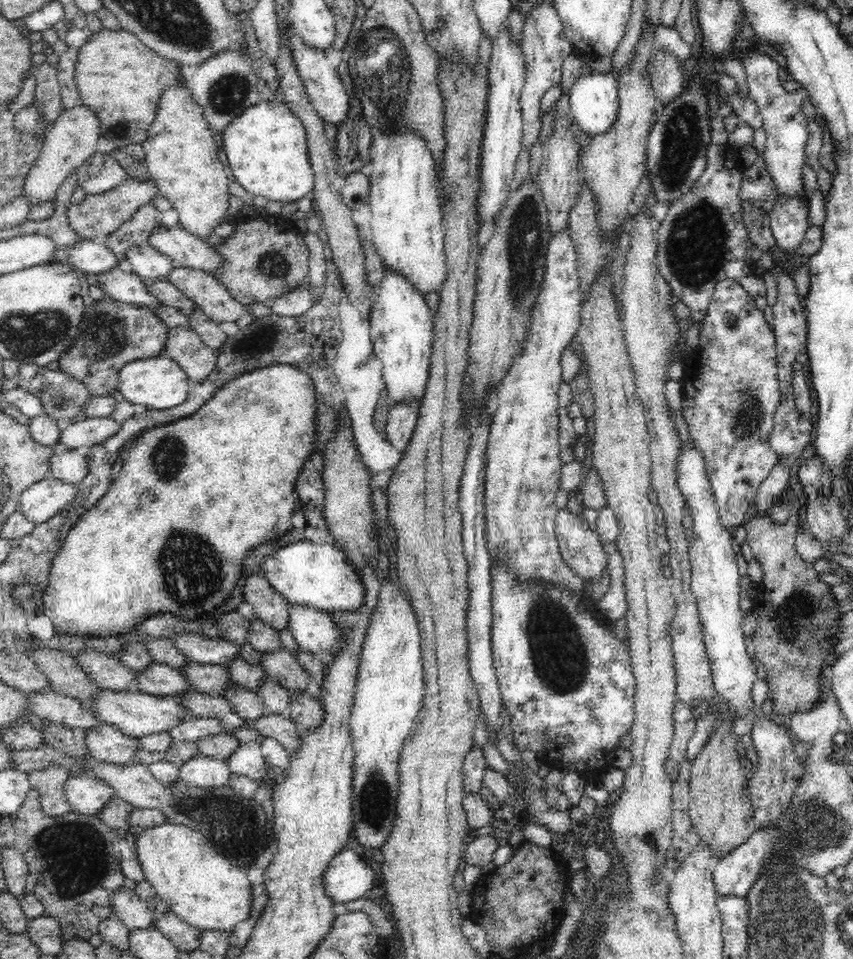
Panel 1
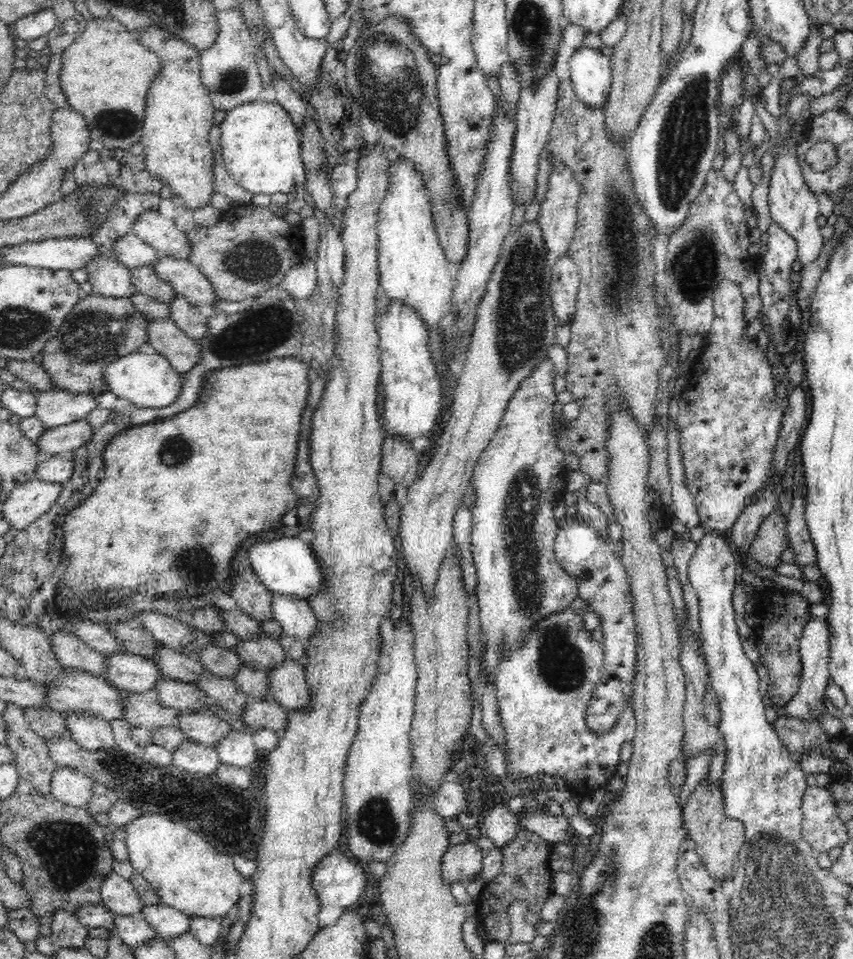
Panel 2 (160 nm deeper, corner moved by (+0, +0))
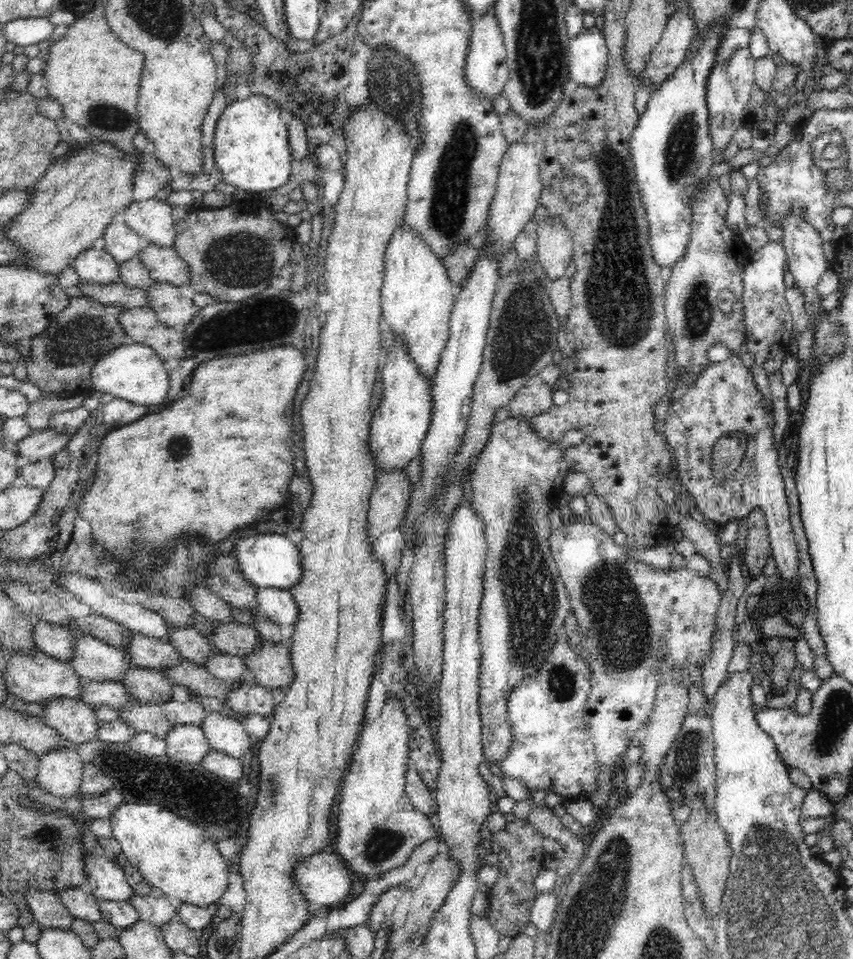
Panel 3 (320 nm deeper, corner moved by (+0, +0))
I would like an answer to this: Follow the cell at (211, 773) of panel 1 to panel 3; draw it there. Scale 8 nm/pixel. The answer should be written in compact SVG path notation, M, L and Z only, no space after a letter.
M173 725L165 742L168 757L190 765L200 765L206 754L212 750L204 732L198 726Z

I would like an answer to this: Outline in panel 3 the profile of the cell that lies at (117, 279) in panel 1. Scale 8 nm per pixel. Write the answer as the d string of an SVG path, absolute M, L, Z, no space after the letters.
M90 249L80 252L74 260L80 281L100 286L122 284L120 266L105 250Z

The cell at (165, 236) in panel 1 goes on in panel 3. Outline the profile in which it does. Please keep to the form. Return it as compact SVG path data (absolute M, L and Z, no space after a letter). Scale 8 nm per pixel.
M156 197L148 200L133 200L124 210L125 223L132 232L139 234L145 243L174 246L176 231L173 207Z

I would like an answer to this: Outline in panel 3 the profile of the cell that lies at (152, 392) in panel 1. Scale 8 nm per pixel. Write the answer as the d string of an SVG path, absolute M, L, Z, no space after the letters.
M123 342L116 349L103 354L91 370L93 389L115 398L122 398L135 405L158 406L170 390L169 372L162 366L163 360L149 346Z

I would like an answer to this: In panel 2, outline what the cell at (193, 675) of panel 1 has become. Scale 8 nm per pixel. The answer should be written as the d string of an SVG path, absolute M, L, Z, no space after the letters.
M160 647L152 658L156 663L161 676L168 677L183 683L197 684L197 680L204 672L204 666L196 657L185 655L176 649Z

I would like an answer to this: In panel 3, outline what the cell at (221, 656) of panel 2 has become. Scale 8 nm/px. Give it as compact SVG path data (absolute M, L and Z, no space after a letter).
M194 626L172 627L166 642L174 646L184 659L197 665L204 664L212 653L220 653L215 644Z

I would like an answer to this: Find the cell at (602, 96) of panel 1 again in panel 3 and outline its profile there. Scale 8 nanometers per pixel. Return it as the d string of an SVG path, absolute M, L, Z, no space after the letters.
M596 25L569 38L569 80L593 89L605 77L609 51Z

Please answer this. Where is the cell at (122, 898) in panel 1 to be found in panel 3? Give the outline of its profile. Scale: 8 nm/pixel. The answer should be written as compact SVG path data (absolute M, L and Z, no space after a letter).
M90 852L86 858L86 888L97 898L106 901L128 901L135 892L126 881L126 874L116 862L108 856Z

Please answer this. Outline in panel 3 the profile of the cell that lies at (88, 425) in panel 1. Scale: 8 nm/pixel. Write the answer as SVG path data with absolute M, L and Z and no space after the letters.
M47 428L32 431L17 442L18 454L28 458L30 463L40 462L59 453L72 435L72 432L56 432Z

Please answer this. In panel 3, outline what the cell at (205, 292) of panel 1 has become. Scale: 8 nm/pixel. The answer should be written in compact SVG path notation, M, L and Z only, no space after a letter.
M144 243L144 248L137 258L155 282L168 282L172 286L188 292L193 276L190 266L180 258L174 247L160 247Z

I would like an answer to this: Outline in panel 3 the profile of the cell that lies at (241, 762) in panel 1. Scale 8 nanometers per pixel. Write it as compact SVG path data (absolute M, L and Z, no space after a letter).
M208 709L201 730L212 750L236 759L242 758L253 746L240 717L231 713L223 714Z

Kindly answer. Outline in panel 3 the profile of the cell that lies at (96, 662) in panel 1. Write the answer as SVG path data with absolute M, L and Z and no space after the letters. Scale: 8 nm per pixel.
M36 619L33 642L38 651L62 662L69 662L77 636L70 628Z

